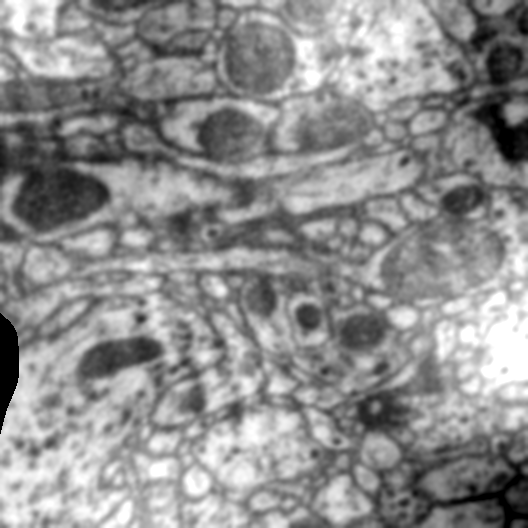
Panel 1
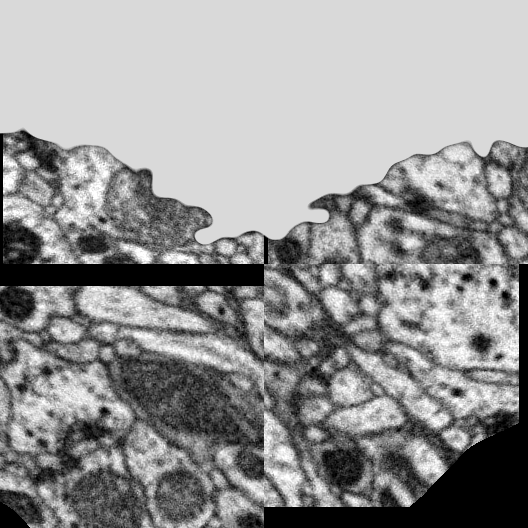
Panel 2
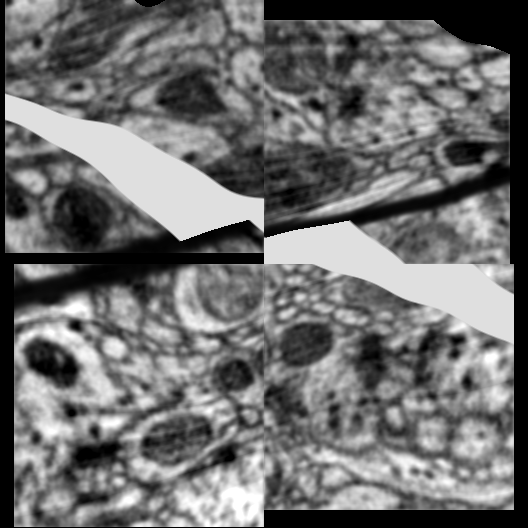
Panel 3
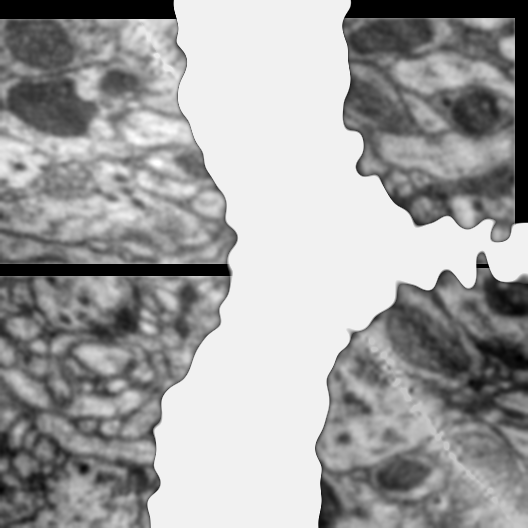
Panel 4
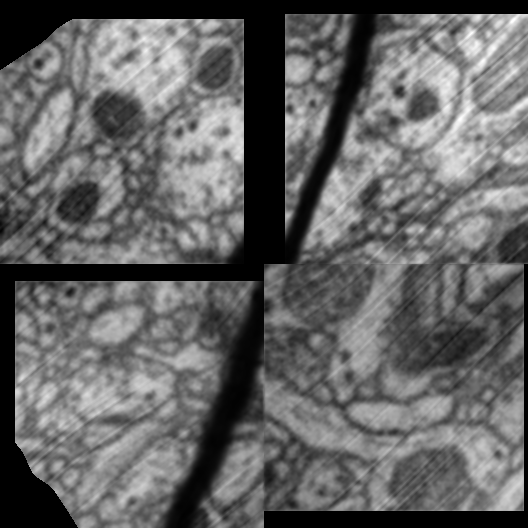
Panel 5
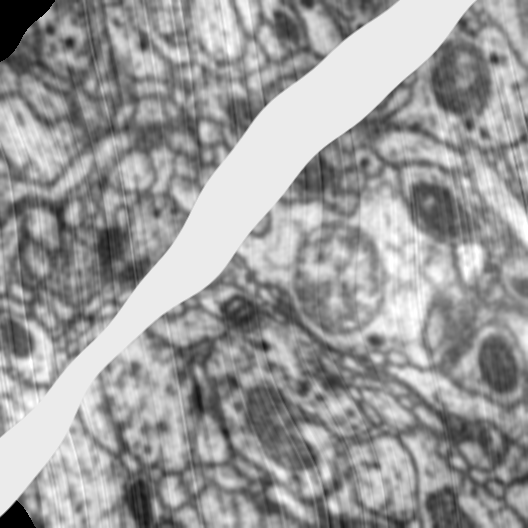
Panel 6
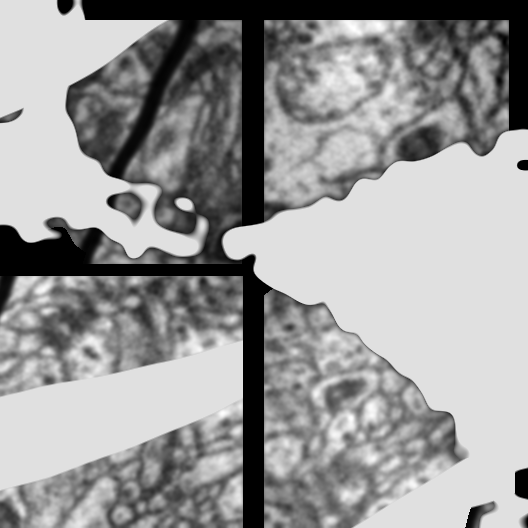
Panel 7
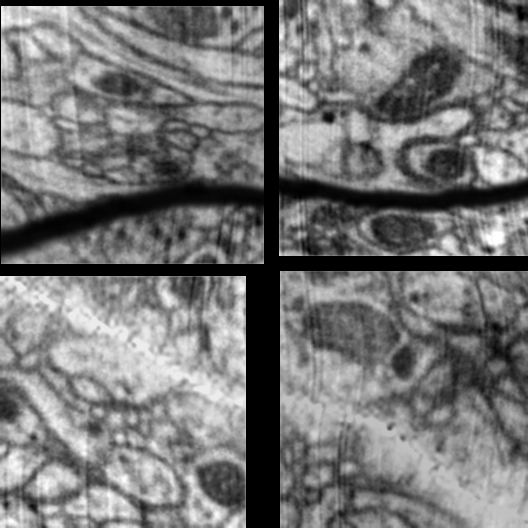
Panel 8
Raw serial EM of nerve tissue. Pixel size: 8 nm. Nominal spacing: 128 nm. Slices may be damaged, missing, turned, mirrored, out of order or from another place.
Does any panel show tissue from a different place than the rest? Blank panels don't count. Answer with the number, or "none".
none

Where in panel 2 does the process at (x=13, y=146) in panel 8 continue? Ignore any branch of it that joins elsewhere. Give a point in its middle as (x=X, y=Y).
(x=127, y=305)

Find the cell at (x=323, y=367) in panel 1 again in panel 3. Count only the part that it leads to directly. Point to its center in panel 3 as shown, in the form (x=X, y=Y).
(x=310, y=364)

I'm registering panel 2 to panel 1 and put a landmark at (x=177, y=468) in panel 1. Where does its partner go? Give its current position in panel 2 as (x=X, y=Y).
(x=509, y=206)

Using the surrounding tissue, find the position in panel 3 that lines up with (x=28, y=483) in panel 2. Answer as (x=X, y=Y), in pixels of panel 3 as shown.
(x=352, y=27)

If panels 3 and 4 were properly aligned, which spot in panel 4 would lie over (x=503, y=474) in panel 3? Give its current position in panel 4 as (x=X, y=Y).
(x=60, y=385)

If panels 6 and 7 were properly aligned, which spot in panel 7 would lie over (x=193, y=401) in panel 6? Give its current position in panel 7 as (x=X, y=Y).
(x=443, y=426)

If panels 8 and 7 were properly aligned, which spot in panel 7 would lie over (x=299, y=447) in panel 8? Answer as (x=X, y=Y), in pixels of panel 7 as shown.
(x=411, y=399)

